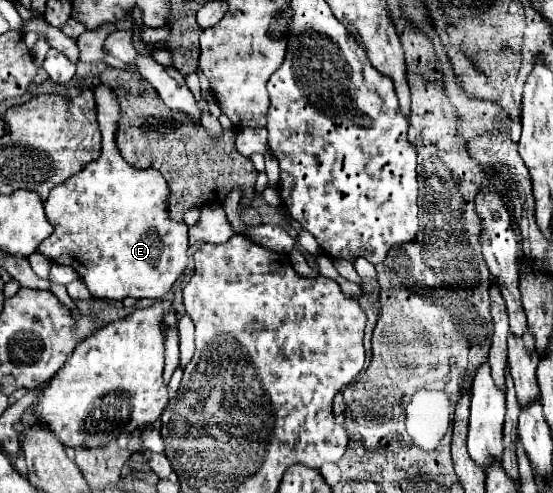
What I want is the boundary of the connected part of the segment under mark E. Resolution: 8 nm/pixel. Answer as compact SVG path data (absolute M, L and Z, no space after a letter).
M106 85L94 89L98 103L98 123L102 131L102 155L86 165L82 173L72 175L68 181L52 189L44 203L46 215L54 225L54 233L42 241L38 253L44 253L50 261L72 267L86 283L88 291L96 299L162 299L170 293L176 279L188 265L188 227L168 217L166 201L170 195L168 183L154 169L134 169L118 153L114 133L118 125L118 97Z

